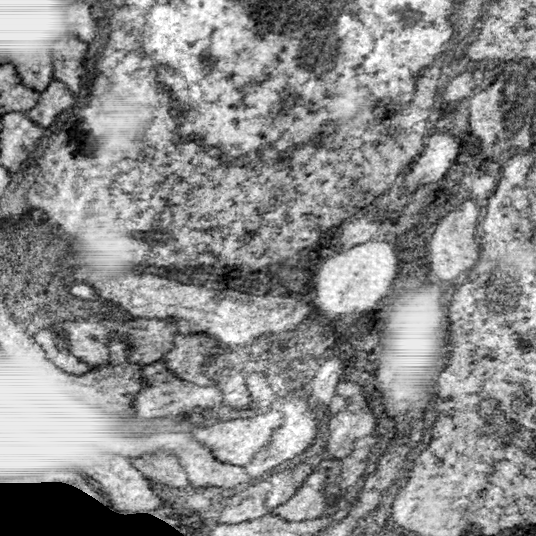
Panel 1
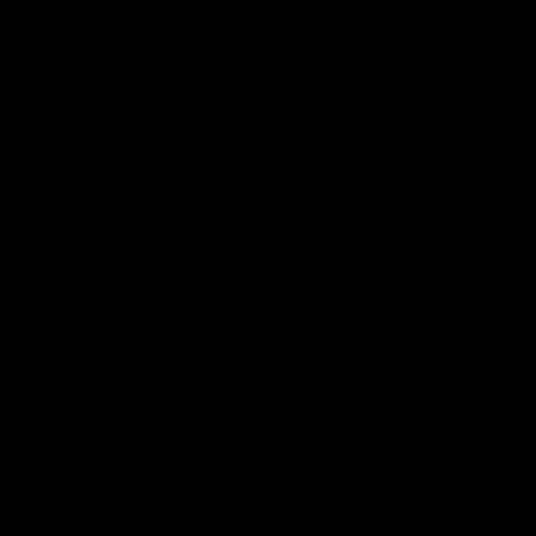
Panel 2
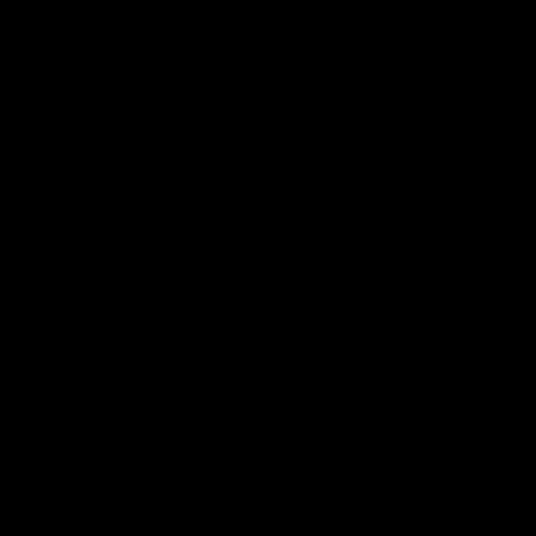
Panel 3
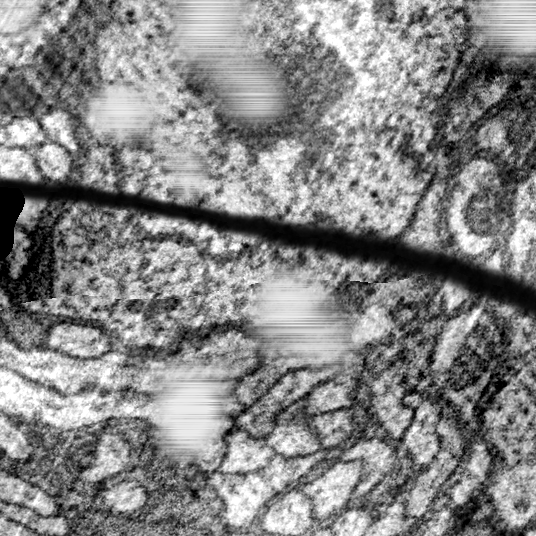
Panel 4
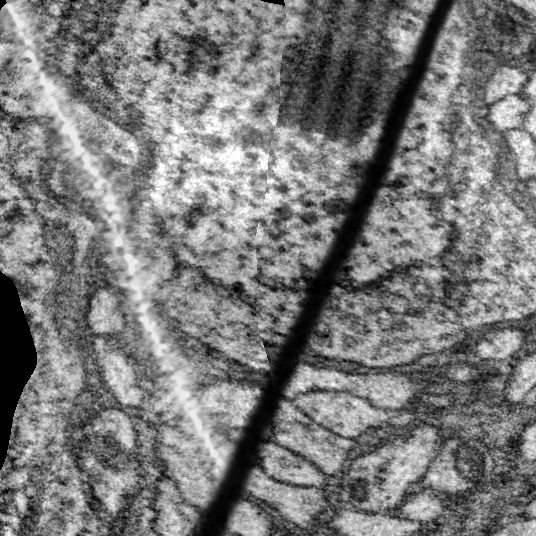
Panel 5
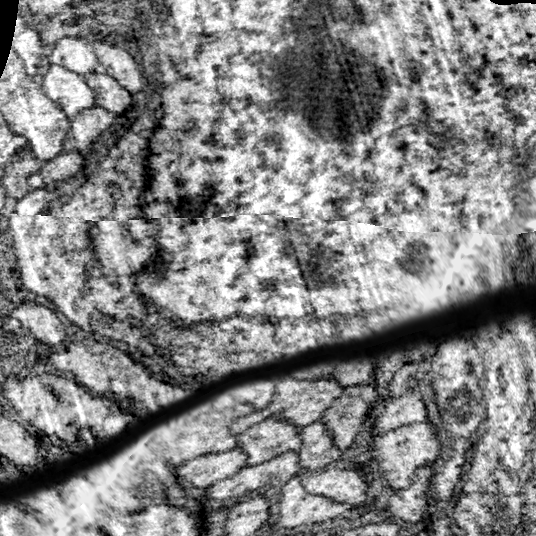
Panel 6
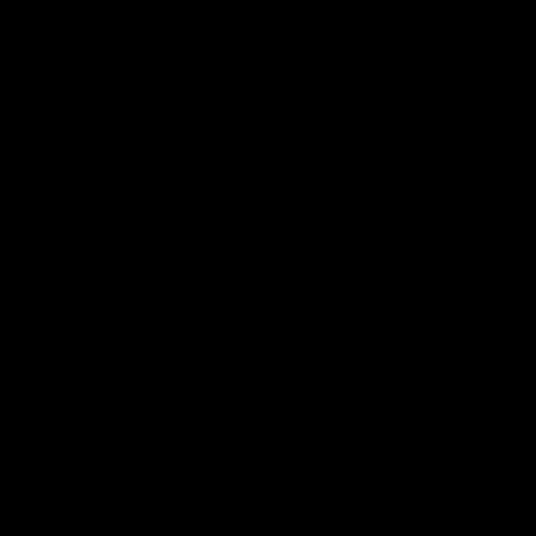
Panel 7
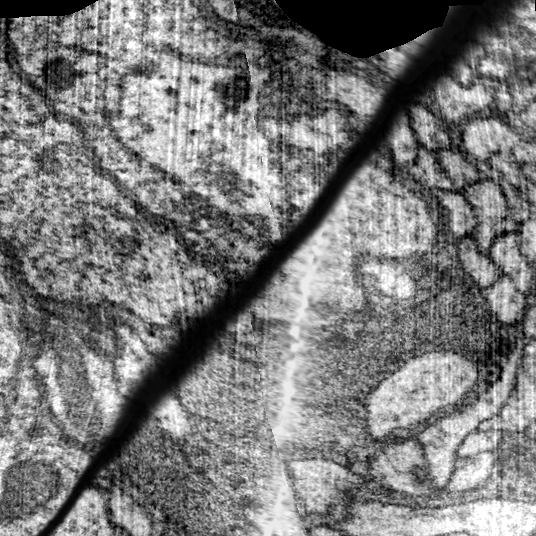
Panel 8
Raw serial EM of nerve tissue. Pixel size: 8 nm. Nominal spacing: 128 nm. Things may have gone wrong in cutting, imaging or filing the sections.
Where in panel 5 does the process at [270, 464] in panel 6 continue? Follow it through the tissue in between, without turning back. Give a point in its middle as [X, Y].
[298, 505]

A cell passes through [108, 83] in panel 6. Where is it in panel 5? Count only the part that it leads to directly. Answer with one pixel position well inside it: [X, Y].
[510, 113]

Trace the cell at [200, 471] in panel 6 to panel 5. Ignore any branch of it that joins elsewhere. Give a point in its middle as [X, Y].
[277, 460]

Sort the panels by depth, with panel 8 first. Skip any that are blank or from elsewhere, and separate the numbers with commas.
8, 1, 4, 5, 6

